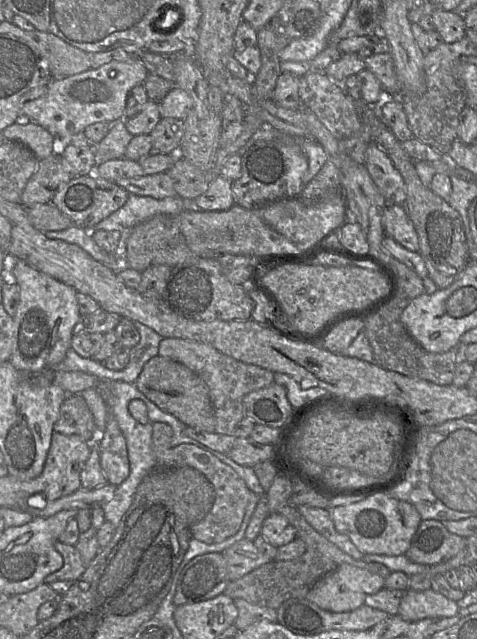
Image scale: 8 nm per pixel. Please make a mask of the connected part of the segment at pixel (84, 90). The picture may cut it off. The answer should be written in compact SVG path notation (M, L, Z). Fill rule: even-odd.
M133 59L125 62L111 61L99 68L53 79L41 97L24 103L21 118L47 129L57 139L59 147L81 137L84 129L89 125L124 120L129 91L143 84L148 74L144 64L139 59ZM110 70L116 71L115 77L110 77Z

